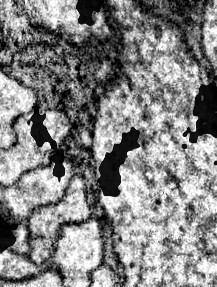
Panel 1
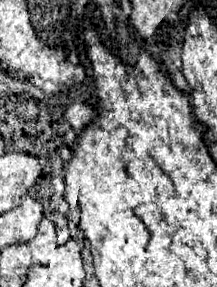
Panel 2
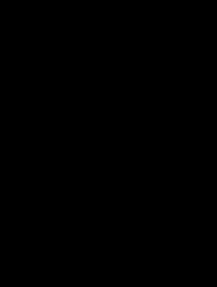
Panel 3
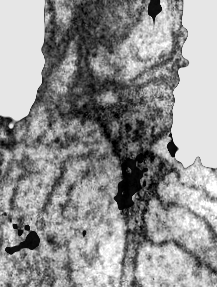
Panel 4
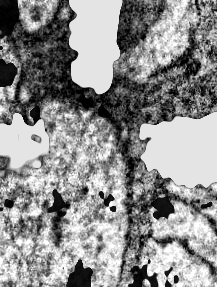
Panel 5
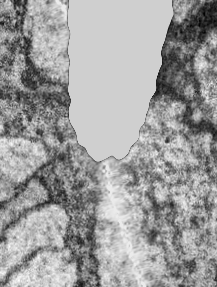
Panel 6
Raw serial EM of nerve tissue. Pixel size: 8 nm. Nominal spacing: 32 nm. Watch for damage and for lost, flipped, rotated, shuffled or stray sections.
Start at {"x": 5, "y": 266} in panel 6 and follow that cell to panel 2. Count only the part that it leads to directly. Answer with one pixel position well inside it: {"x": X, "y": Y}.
{"x": 15, "y": 261}

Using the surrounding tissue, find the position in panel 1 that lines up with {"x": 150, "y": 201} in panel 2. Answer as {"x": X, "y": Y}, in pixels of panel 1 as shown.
{"x": 169, "y": 179}

